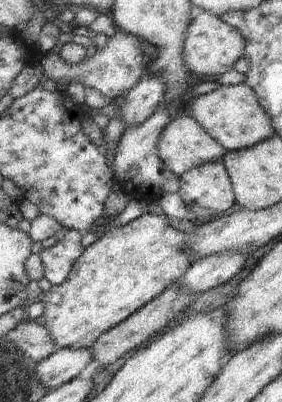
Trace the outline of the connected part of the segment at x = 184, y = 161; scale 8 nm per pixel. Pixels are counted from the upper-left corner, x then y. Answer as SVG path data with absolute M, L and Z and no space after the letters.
M180 117L173 121L163 130L160 140L157 144L160 160L170 169L176 176L182 177L184 173L191 171L193 168L211 162L223 162L228 151L212 138L194 117Z

